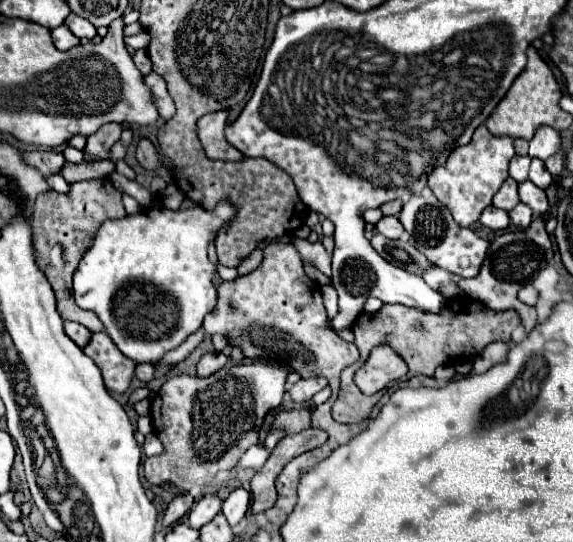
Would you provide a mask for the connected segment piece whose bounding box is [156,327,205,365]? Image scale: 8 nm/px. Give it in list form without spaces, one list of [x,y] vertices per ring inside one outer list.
[[[200,327],[198,331],[190,335],[179,347],[165,354],[156,364],[178,363],[184,360],[205,338],[205,330]]]

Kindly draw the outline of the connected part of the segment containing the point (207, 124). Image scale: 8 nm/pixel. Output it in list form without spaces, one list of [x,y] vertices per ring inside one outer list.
[[[215,111],[207,113],[197,121],[197,133],[201,139],[201,145],[209,159],[221,159],[221,161],[243,161],[243,153],[227,143],[223,129],[227,121],[227,111]]]

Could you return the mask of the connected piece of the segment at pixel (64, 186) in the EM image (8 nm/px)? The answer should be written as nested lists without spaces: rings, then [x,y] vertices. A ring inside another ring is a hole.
[[[60,173],[48,177],[47,182],[49,187],[58,193],[66,193],[69,191],[70,186]]]

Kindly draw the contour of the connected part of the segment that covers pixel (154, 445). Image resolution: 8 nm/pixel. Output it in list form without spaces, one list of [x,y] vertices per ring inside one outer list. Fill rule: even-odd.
[[[149,433],[149,435],[145,437],[143,453],[145,453],[147,457],[151,457],[151,455],[157,455],[157,453],[161,453],[161,451],[163,451],[163,445],[161,445],[161,441],[157,439],[157,435],[155,435],[155,433]]]

